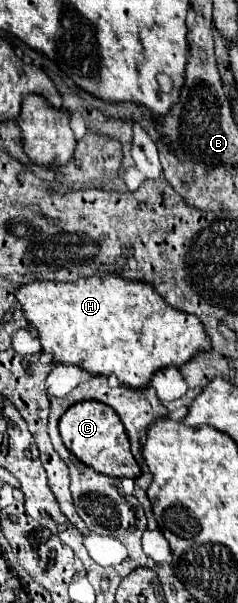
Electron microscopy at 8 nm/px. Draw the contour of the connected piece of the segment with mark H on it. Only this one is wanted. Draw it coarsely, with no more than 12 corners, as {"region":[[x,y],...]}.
{"region":[[120,276],[16,290],[52,364],[146,386],[210,340]]}

